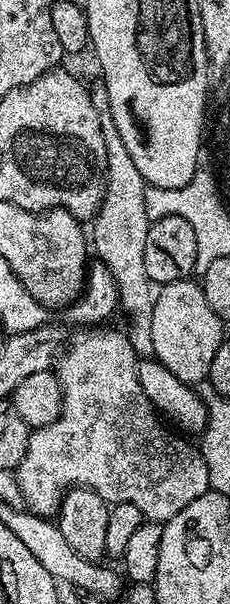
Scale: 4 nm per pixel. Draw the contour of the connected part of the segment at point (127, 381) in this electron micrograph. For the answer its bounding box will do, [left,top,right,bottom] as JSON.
[16,328,210,524]

